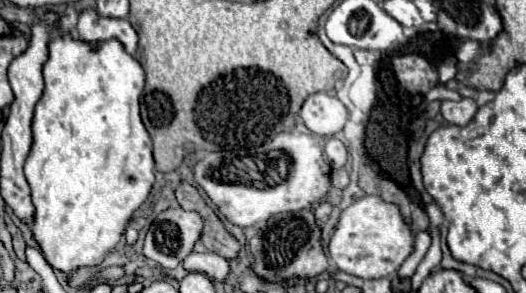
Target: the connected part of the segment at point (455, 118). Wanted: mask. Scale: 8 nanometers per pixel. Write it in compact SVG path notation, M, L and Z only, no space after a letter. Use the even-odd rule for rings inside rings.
M463 98L459 102L443 100L441 102L441 116L455 126L465 126L477 112L477 104L471 98Z

